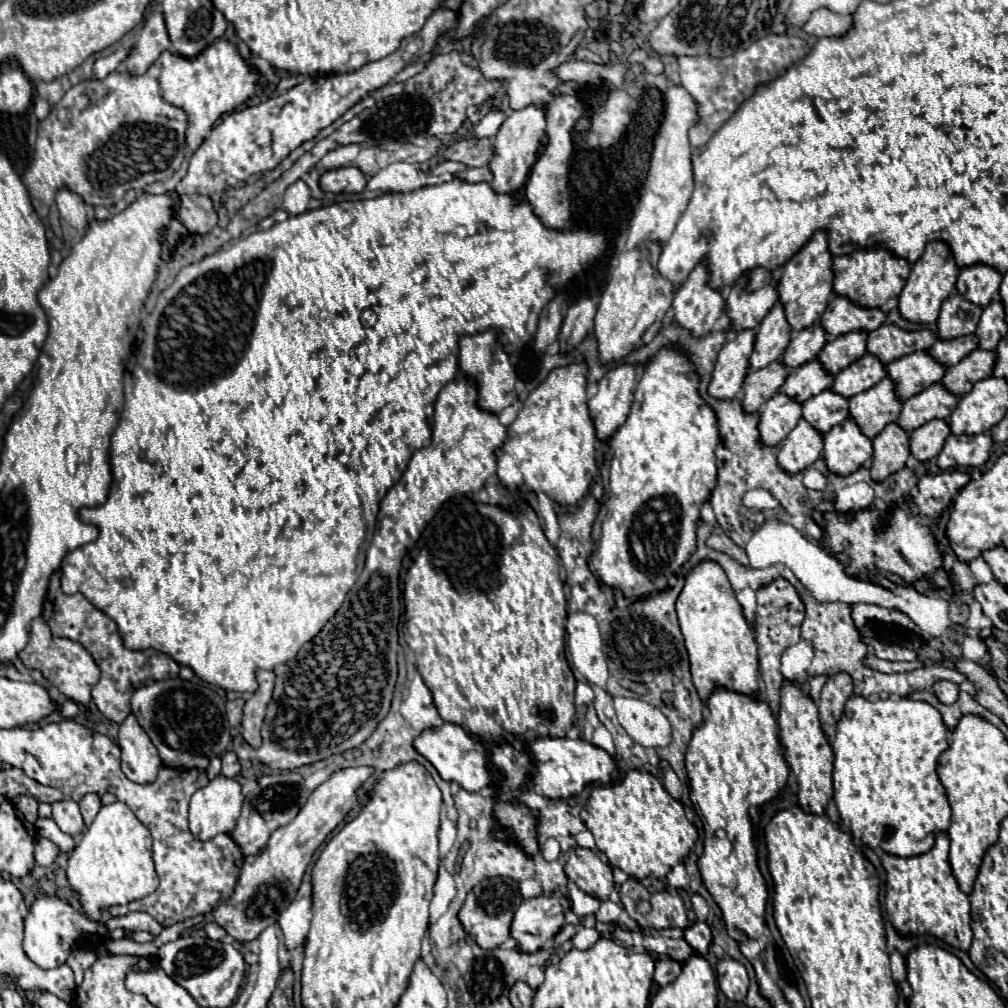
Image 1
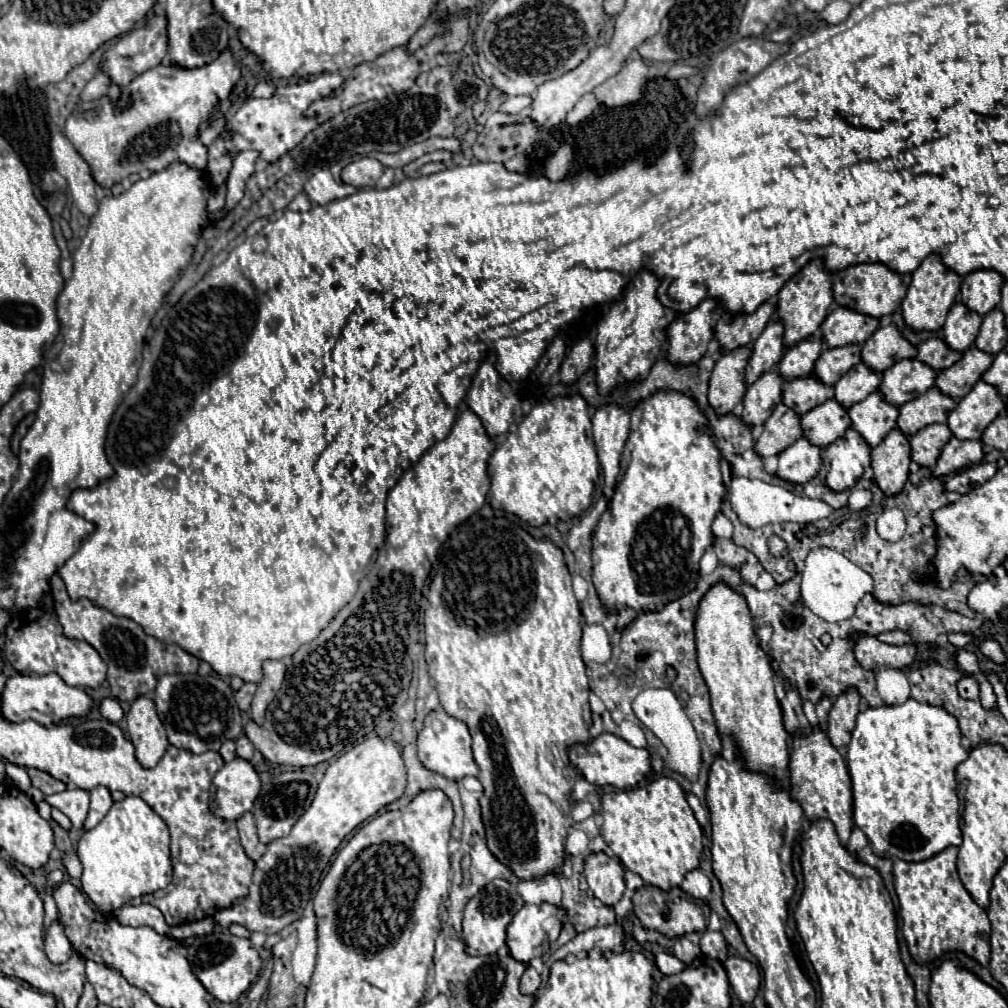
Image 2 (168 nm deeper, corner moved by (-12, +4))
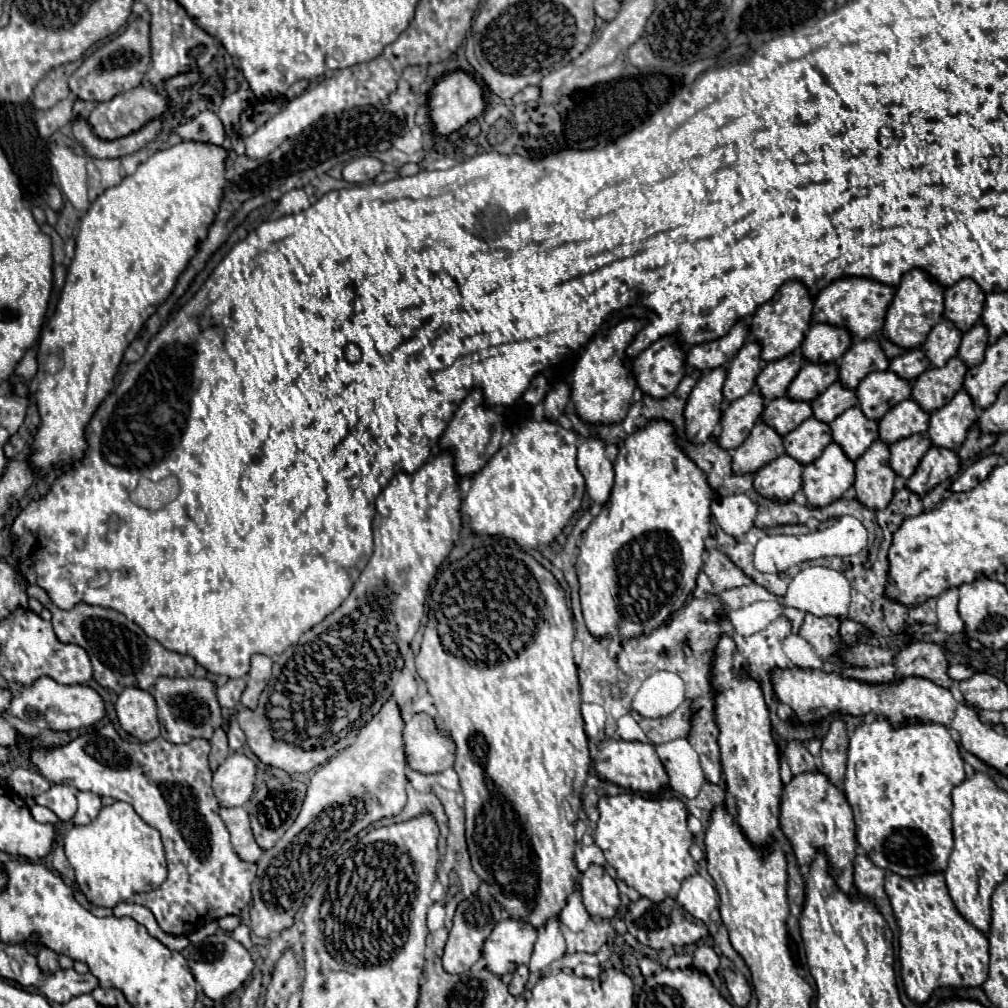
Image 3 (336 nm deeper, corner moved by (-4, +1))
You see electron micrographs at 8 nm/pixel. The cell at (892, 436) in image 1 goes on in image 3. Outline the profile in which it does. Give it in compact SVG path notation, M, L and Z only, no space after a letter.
M874 441L862 457L856 459L856 499L868 509L884 509L894 493L896 473L888 465L890 449L882 441Z

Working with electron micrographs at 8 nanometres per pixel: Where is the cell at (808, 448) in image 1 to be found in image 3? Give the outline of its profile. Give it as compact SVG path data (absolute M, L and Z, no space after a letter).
M782 455L754 473L754 489L766 499L788 503L802 487L802 469L796 459Z

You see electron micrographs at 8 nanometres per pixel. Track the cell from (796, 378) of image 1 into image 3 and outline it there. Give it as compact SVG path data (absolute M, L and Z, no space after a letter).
M780 397L766 403L764 413L762 413L762 421L770 425L778 435L786 435L794 431L808 417L812 417L810 403L792 401L788 397Z

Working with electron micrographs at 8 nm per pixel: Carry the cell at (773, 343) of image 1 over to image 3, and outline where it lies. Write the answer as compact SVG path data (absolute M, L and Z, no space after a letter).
M746 341L726 369L726 381L722 389L724 403L732 403L754 389L756 377L760 373L760 363L760 345L756 341Z

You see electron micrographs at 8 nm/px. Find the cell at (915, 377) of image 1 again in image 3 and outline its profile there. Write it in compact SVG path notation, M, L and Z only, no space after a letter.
M892 371L870 373L856 387L858 407L872 421L880 421L888 409L892 409L900 401L910 399L910 393L910 381L898 377Z

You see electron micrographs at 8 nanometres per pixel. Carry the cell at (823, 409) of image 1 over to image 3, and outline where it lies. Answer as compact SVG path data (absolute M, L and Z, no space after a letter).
M810 417L800 427L784 435L782 441L784 441L786 455L790 455L802 465L808 465L822 455L828 443L832 443L832 433L826 423Z

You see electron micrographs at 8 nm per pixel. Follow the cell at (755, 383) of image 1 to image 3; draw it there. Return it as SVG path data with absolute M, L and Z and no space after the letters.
M756 391L730 403L722 411L718 445L726 451L736 449L750 435L752 427L756 425L756 421L762 415L762 411L764 411L764 399Z

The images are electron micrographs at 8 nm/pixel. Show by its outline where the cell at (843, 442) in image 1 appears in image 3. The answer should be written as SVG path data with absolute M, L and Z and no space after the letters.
M830 443L824 449L824 453L814 463L806 465L802 471L802 493L810 507L826 507L834 503L846 489L852 487L852 483L854 483L854 463L844 455L844 451L836 443Z

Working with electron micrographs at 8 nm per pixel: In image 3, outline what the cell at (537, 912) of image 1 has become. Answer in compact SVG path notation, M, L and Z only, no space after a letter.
M504 919L482 945L482 957L486 959L486 969L498 977L514 971L516 965L528 963L532 947L536 941L536 929L522 921Z

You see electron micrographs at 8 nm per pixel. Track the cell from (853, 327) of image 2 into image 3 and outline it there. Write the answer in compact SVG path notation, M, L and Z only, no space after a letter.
M816 323L810 327L802 341L802 355L810 363L836 363L852 343L852 335L846 329Z

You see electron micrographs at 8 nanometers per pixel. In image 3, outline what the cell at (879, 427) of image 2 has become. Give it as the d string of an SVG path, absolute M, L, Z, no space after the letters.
M850 407L846 413L830 423L832 439L842 447L850 461L856 461L876 439L878 423L866 419L858 407Z

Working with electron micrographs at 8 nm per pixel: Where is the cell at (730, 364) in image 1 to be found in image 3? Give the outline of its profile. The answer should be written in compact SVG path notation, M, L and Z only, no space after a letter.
M724 367L706 371L698 383L694 385L692 393L688 395L684 407L686 419L686 437L694 445L702 445L714 433L720 415L722 415L722 385L726 379Z

